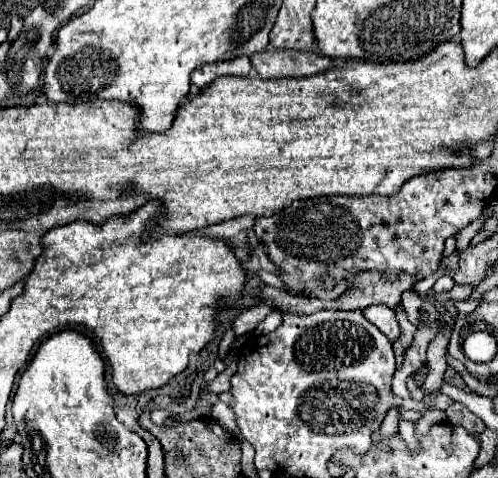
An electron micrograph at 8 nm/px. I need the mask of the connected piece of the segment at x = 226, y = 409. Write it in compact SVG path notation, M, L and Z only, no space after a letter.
M218 401L212 406L211 417L219 423L226 431L238 437L240 434L236 423L235 415L231 408L222 401Z

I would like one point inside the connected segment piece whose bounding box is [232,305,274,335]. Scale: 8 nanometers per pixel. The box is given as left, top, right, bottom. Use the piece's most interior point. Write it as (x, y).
(246, 320)

